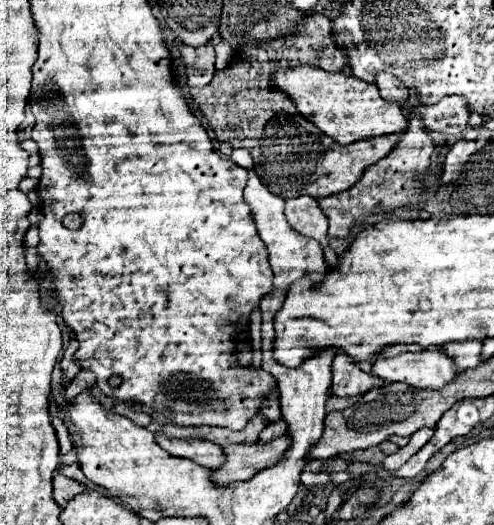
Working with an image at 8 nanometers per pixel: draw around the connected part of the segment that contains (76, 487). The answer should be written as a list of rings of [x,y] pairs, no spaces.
[[[61,473],[53,475],[53,499],[57,501],[57,505],[63,509],[67,505],[69,499],[73,499],[77,493],[83,493],[87,487],[79,481],[73,481]]]

